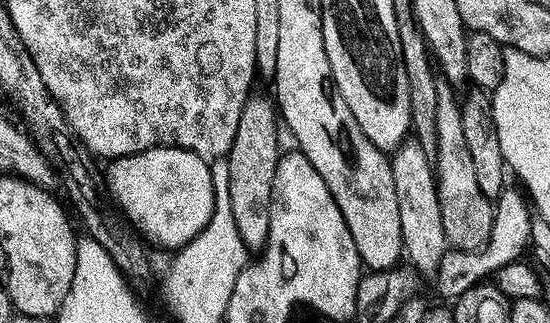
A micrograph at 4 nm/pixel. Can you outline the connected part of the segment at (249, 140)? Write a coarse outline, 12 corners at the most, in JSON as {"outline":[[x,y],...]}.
{"outline":[[275,101],[244,102],[228,166],[236,230],[266,246],[280,155]]}

